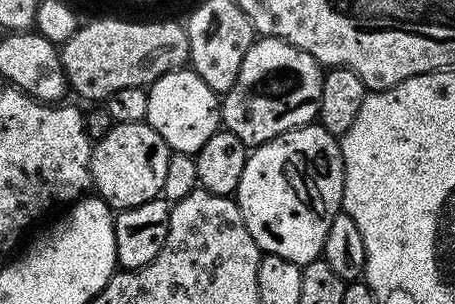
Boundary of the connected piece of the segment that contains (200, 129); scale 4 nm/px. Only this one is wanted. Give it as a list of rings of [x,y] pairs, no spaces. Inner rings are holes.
[[[192,69],[167,73],[149,84],[147,90],[149,96],[145,122],[151,125],[151,129],[155,129],[155,133],[159,133],[159,137],[163,137],[163,141],[167,141],[170,152],[196,156],[197,151],[207,145],[207,137],[211,137],[222,126],[218,92],[211,90],[207,81],[203,81],[203,77],[199,77]]]

